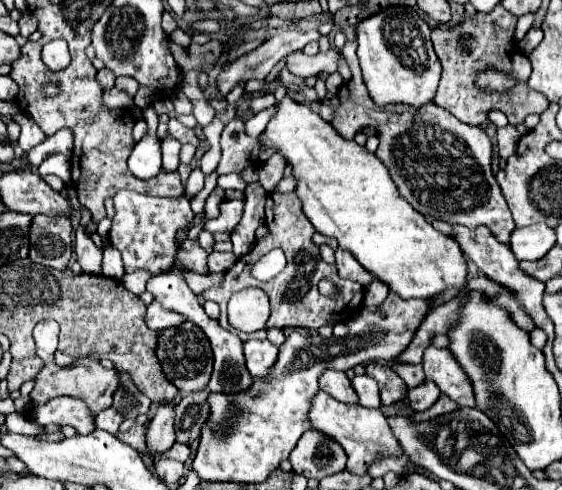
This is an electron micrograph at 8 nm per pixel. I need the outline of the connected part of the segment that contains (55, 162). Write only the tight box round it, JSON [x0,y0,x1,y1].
[39,154,71,182]

